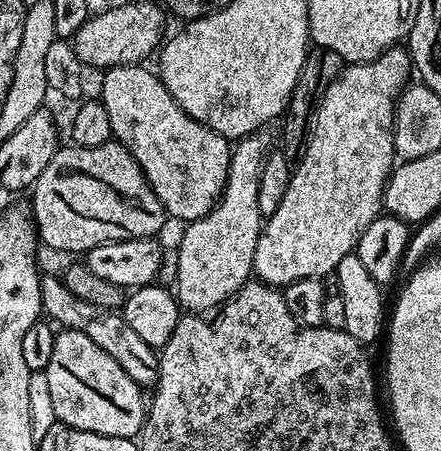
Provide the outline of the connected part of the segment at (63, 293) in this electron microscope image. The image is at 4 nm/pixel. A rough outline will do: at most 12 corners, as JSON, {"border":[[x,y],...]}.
{"border":[[59,275],[42,278],[43,313],[89,335],[141,387],[159,358],[116,310],[77,299]]}

